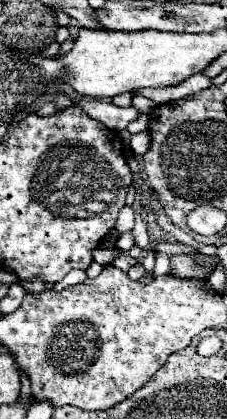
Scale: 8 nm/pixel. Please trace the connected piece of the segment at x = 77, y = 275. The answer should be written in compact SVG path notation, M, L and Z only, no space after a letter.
M73 270L73 272L69 272L61 282L57 282L57 284L55 284L55 290L63 290L63 288L67 288L67 286L83 284L85 280L87 280L87 274L85 274L83 270Z

